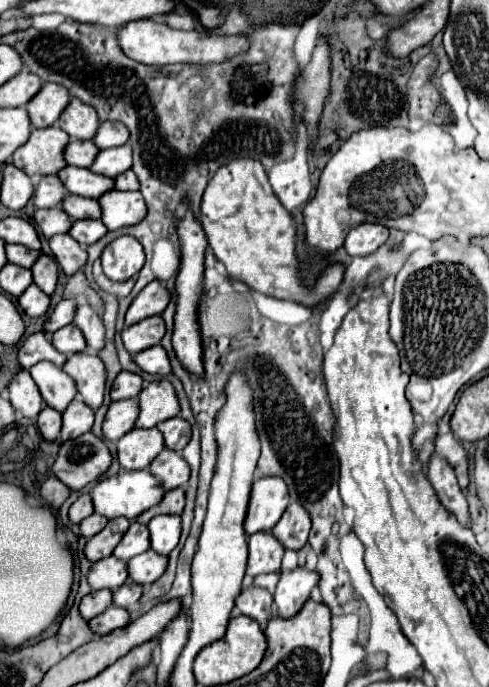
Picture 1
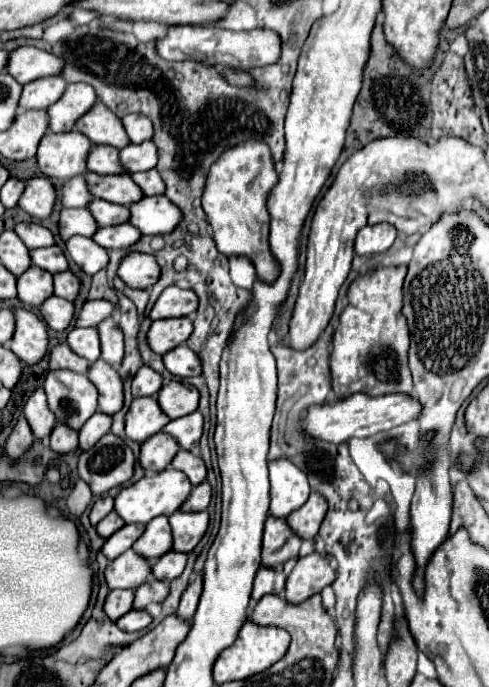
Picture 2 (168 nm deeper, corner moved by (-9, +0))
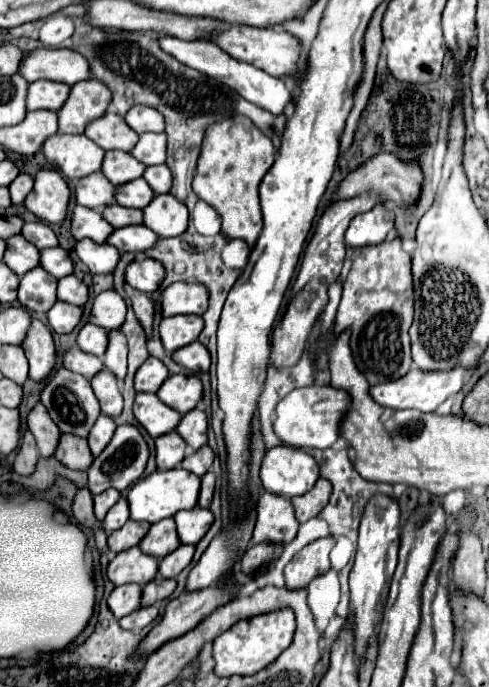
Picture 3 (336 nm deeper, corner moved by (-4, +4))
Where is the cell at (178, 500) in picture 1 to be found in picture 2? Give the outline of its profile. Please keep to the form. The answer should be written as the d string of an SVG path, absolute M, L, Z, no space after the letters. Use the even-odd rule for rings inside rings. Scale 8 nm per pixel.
M204 480L202 484L198 484L194 488L194 492L190 494L190 498L186 500L186 504L180 510L182 512L200 512L200 510L206 510L208 504L210 504L210 498L212 498L212 486Z

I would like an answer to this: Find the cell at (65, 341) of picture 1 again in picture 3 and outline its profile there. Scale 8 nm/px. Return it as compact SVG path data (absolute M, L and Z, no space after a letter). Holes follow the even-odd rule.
M85 324L77 334L77 346L87 354L101 358L105 354L105 344L107 344L107 332L99 326Z

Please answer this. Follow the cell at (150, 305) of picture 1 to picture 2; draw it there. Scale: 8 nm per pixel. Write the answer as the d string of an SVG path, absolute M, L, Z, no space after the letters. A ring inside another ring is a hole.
M168 286L158 302L154 304L150 318L160 320L160 318L182 318L190 316L192 312L198 310L198 296L194 290L182 290L178 286Z

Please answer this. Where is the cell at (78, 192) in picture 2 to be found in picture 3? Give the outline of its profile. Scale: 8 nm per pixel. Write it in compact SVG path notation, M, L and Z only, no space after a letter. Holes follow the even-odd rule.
M93 172L75 182L75 202L85 208L103 208L105 204L113 202L113 192L115 186L109 184L101 172Z

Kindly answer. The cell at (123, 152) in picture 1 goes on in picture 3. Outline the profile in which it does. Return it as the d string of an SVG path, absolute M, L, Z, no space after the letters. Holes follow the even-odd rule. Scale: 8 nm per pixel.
M145 132L139 136L139 142L129 152L133 158L137 158L145 166L155 166L165 162L165 136Z

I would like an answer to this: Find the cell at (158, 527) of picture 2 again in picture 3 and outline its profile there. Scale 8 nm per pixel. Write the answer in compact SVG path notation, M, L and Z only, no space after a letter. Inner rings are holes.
M161 520L149 528L149 532L143 536L139 548L155 558L163 558L169 552L173 552L179 546L179 536L175 530L173 520Z

